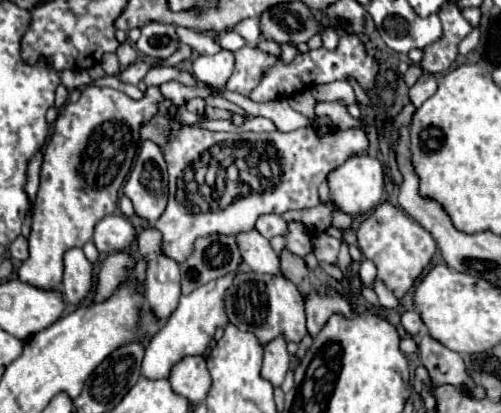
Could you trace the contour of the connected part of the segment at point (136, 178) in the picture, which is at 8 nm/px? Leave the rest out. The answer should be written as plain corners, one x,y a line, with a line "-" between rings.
143,141
123,193
133,201
135,213
149,223
163,215
167,205
167,165
157,143

